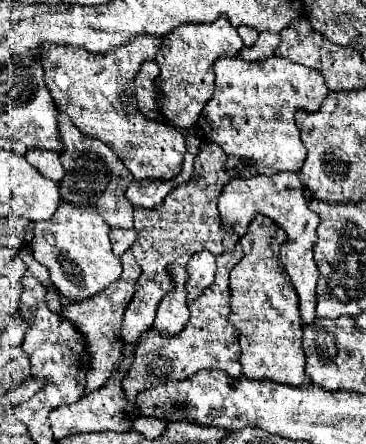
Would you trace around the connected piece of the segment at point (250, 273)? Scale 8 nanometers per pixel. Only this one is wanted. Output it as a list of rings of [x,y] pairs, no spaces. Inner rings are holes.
[[[259,215],[249,225],[249,231],[245,237],[241,237],[243,245],[243,259],[231,269],[231,309],[233,315],[229,321],[241,331],[239,343],[241,343],[241,365],[243,373],[251,379],[261,379],[261,377],[271,377],[281,383],[289,385],[301,385],[307,383],[309,379],[305,377],[305,355],[301,349],[301,319],[299,319],[299,297],[297,291],[285,273],[280,261],[280,247],[287,240],[287,234],[275,221],[267,216]]]

